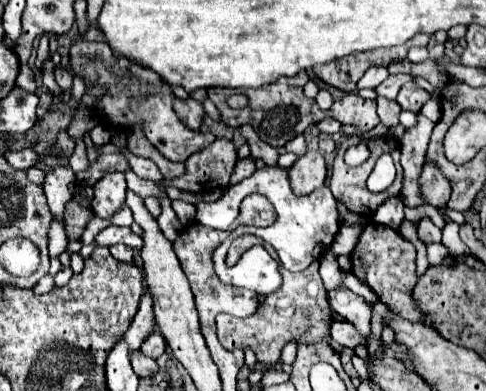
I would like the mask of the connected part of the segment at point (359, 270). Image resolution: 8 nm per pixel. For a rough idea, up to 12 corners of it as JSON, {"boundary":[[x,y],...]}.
{"boundary":[[366,225],[352,272],[408,321],[416,249],[386,225]]}

